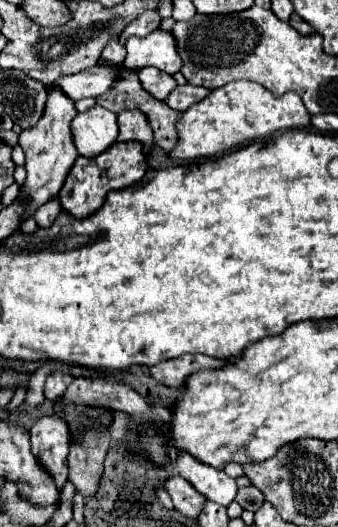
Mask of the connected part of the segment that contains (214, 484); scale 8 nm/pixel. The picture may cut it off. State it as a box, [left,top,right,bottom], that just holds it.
[175,453,237,507]

